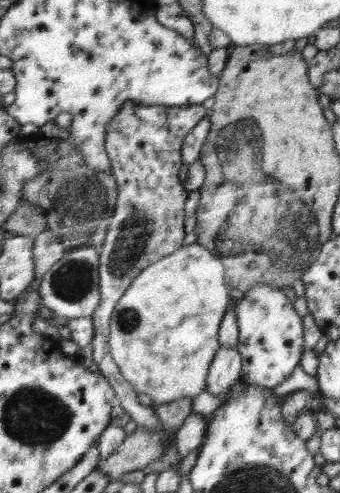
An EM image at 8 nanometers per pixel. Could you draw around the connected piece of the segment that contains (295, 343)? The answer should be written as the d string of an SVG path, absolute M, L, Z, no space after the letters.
M257 284L244 290L244 295L234 303L238 320L239 337L236 350L243 358L242 381L247 384L272 389L290 378L300 362L304 350L303 318L296 313L292 301L281 288L270 284Z

